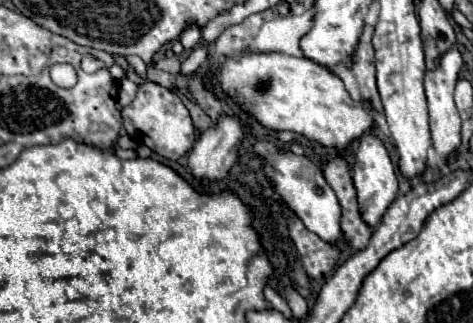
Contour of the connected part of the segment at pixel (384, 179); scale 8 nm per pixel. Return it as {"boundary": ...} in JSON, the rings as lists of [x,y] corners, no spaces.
{"boundary":[[[364,134],[358,140],[358,152],[356,152],[356,162],[354,162],[352,172],[354,172],[352,174],[354,186],[358,190],[358,204],[360,204],[362,220],[370,226],[376,226],[382,220],[386,208],[392,204],[392,200],[398,194],[398,180],[394,174],[392,160],[388,156],[386,146],[382,144],[382,140],[376,134]]]}

